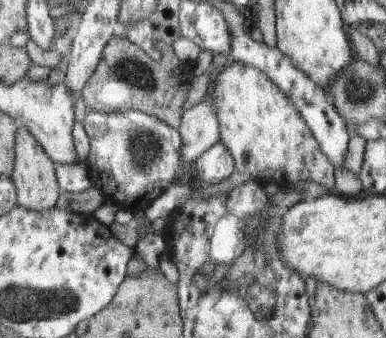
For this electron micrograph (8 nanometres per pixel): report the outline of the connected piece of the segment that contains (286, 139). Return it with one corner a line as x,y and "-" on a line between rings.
230,61
222,73
214,80
216,111
221,124
220,142
231,151
239,173
246,172
256,180
274,179
282,184
297,182
317,182
331,188
335,184
335,168
329,163
320,143
313,137
309,124
301,116
290,98
269,78
265,71
245,65
243,62

